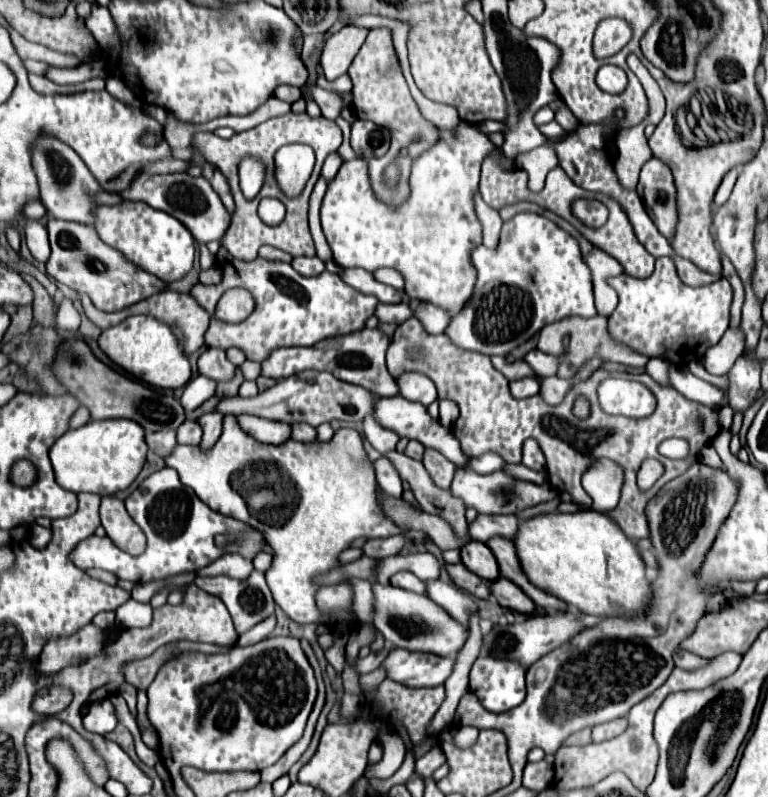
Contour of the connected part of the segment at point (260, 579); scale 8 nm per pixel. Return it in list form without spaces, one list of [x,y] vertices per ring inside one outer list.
[[[252,571],[252,575],[246,579],[246,581],[236,581],[236,579],[230,579],[230,577],[196,577],[194,579],[195,585],[200,587],[202,591],[210,593],[210,595],[216,595],[222,599],[222,603],[226,605],[226,609],[230,611],[232,615],[232,621],[234,621],[234,629],[238,635],[246,633],[248,629],[252,629],[256,623],[264,621],[266,617],[270,617],[274,613],[274,599],[272,599],[272,593],[266,585],[266,579],[264,579],[264,573],[260,571]]]

